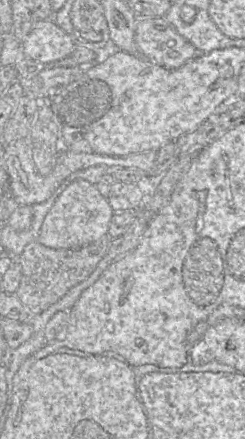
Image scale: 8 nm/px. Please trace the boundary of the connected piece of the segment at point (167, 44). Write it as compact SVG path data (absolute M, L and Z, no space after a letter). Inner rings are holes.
M138 17L135 42L142 58L170 70L202 54L164 17Z

